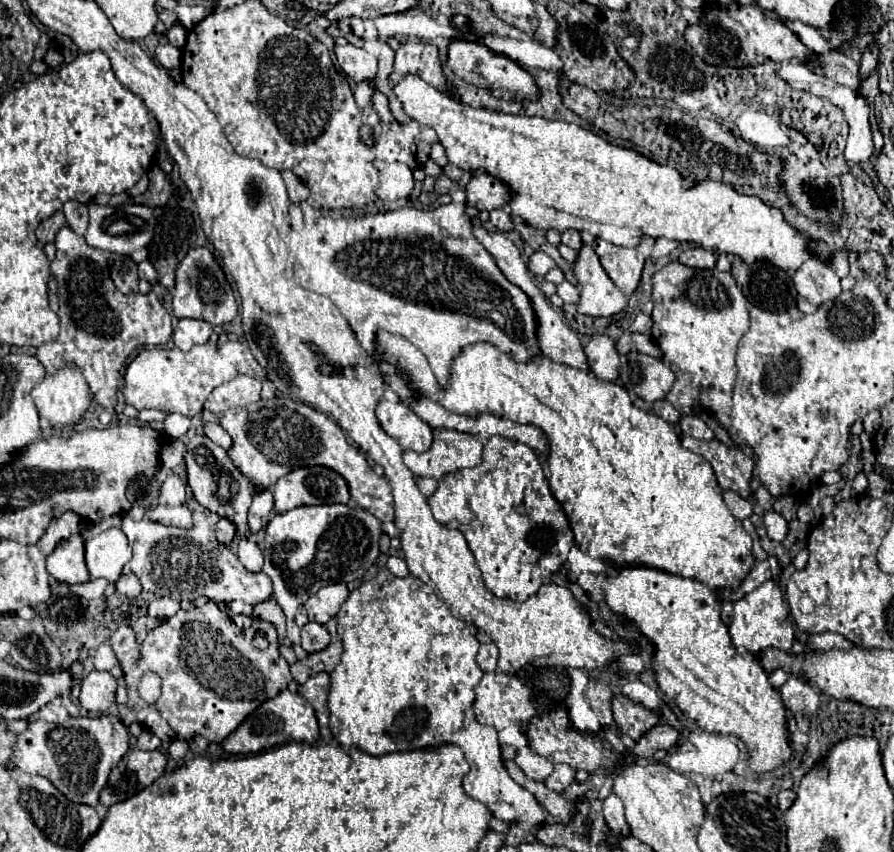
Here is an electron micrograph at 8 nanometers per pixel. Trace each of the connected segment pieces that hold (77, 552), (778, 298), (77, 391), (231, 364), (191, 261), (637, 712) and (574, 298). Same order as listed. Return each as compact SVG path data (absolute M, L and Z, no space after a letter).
M71 535L69 539L61 541L53 553L47 555L47 573L59 583L81 583L89 579L89 573L85 569L85 559L83 559L83 537Z
M733 259L731 265L735 285L751 305L775 313L797 305L797 291L789 273L775 271L769 263L745 265L741 259Z
M65 365L59 371L47 373L33 389L31 389L31 399L37 407L37 413L41 419L47 419L55 429L63 431L69 429L71 425L75 425L81 415L89 409L91 405L91 397L89 397L89 389L87 383L81 375L81 371L75 365Z
M239 341L195 345L189 353L179 349L148 347L127 365L123 377L123 397L127 405L133 405L139 411L161 409L167 413L175 411L185 417L195 417L201 413L205 399L217 385L223 385L241 373L263 379L263 369L259 367L251 349Z
M207 247L191 249L175 269L175 291L173 291L173 313L177 319L193 317L209 321L211 325L227 325L239 313L231 287L225 279L225 273L215 263Z
M623 695L613 697L613 719L619 733L629 735L635 741L659 723L659 715L655 711L645 709L643 705L633 703Z
M563 281L563 283L559 283L557 285L557 295L565 301L565 303L577 303L579 301L579 293L577 293L577 289L571 285L571 283L567 283L567 281Z

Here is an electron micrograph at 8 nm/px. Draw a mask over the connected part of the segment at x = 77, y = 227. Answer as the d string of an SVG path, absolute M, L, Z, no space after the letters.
M67 201L63 205L63 215L67 225L77 233L77 235L85 235L87 229L87 221L89 221L88 207L79 201Z

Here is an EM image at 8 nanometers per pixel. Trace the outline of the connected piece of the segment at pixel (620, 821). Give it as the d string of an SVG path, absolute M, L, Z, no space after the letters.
M613 793L603 801L603 817L605 817L605 823L619 835L629 833L629 827L627 827L625 815L623 815L623 803Z

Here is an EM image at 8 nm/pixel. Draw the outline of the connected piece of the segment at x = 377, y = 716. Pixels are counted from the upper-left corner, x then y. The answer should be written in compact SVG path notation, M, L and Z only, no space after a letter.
M382 568L378 571L377 575L361 583L359 587L351 589L345 603L341 605L339 613L337 613L337 635L339 635L339 641L343 645L343 653L341 653L341 661L339 665L329 673L329 699L327 699L327 705L329 705L329 711L331 711L331 731L333 735L337 737L337 741L345 747L357 747L369 755L385 755L385 753L393 753L393 751L415 751L415 749L425 749L425 747L439 747L439 745L445 745L445 743L451 743L451 745L457 745L463 749L463 753L467 755L467 761L471 765L469 773L463 777L463 791L477 799L479 803L487 805L487 809L491 811L491 815L495 815L497 819L501 821L523 821L523 823L529 823L529 825L539 825L543 819L545 819L545 813L541 809L541 805L537 803L537 799L521 785L517 785L511 775L507 773L507 767L505 767L505 761L503 761L503 753L501 753L501 745L497 741L497 731L495 727L491 725L481 725L477 719L475 719L475 711L473 711L473 701L475 701L475 685L479 683L481 679L481 669L479 665L475 663L475 655L479 651L479 641L475 637L477 633L477 627L473 624L473 619L469 617L469 607L461 607L461 615L455 613L455 609L451 605L447 605L445 601L437 597L433 588L415 577L394 577L386 568Z

